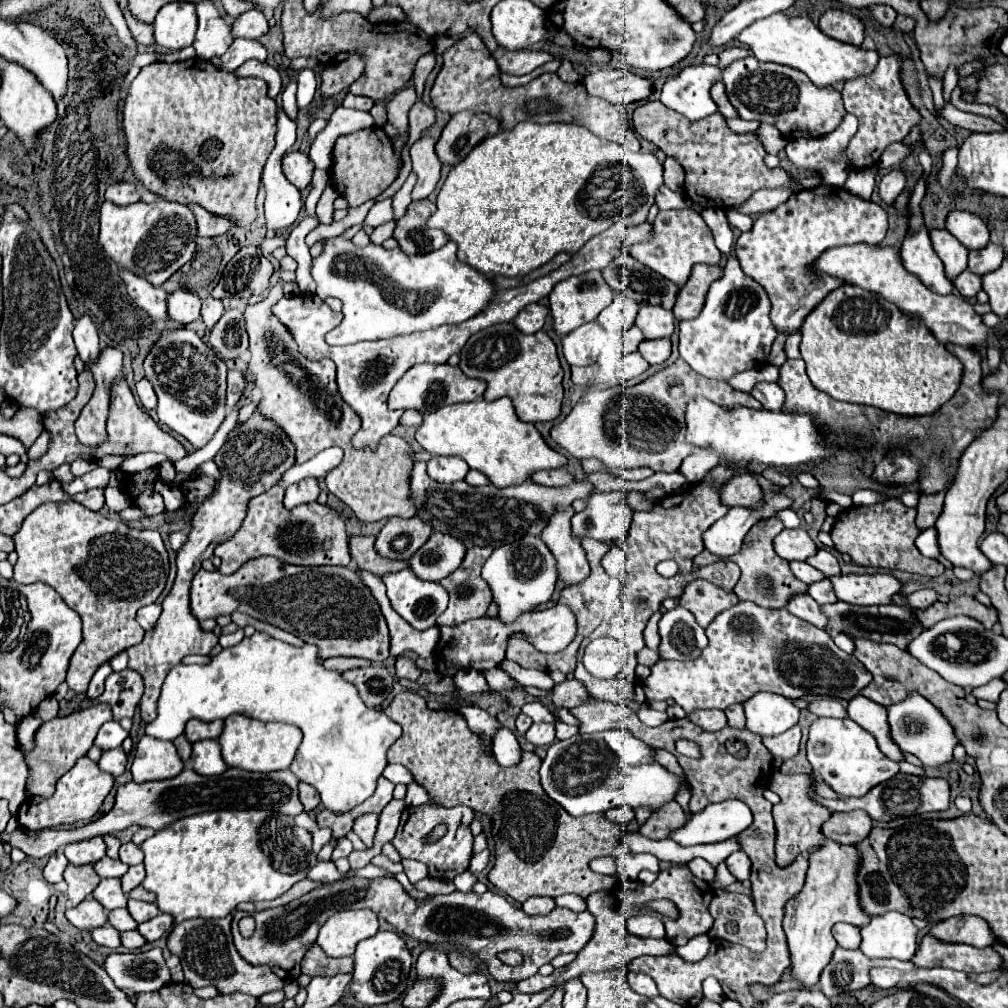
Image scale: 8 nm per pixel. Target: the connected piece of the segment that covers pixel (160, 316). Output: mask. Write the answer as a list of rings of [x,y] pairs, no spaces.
[[[122,270],[122,278],[126,282],[128,294],[144,312],[148,312],[154,320],[170,320],[168,308],[166,308],[166,292],[160,286],[156,288],[150,282],[146,282],[144,278],[140,278],[128,270]]]

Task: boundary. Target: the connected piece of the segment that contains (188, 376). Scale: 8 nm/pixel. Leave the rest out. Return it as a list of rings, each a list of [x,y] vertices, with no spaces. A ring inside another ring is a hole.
[[[188,328],[162,330],[144,358],[144,374],[156,390],[156,414],[162,424],[202,448],[224,420],[226,364]]]

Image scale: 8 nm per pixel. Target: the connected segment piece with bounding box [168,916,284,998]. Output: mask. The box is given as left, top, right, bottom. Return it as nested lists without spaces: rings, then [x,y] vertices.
[[[232,916],[220,920],[196,918],[196,920],[184,920],[174,926],[174,930],[168,934],[168,950],[180,958],[184,970],[184,982],[188,982],[192,988],[214,984],[220,994],[242,992],[256,998],[266,992],[282,990],[284,980],[280,980],[268,966],[250,966],[240,958],[240,954],[232,944],[230,922]]]

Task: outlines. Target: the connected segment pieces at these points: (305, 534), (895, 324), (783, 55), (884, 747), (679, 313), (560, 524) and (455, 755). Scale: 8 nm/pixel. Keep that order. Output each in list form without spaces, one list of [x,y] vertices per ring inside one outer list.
[[[272,486],[272,490],[252,500],[248,516],[244,518],[240,530],[236,530],[232,538],[222,542],[214,550],[214,554],[222,558],[222,566],[218,568],[220,572],[232,574],[244,562],[264,554],[274,556],[282,562],[304,564],[304,566],[326,566],[326,564],[348,566],[350,564],[348,534],[342,518],[332,508],[312,502],[312,504],[302,504],[292,510],[286,510],[282,498],[284,498],[284,488]]]
[[[840,286],[840,288],[832,290],[832,292],[812,310],[812,314],[808,314],[808,320],[804,320],[804,324],[802,324],[802,328],[800,328],[800,334],[802,334],[800,352],[802,352],[802,358],[804,358],[804,362],[806,362],[808,378],[812,380],[812,384],[814,384],[818,390],[830,394],[834,400],[856,402],[856,404],[870,404],[870,406],[882,408],[882,410],[886,410],[886,412],[896,412],[896,414],[904,414],[904,416],[924,416],[924,414],[934,414],[942,404],[946,404],[946,402],[952,398],[952,394],[956,392],[958,384],[960,384],[962,364],[956,362],[956,358],[946,350],[946,346],[940,344],[918,318],[912,318],[912,316],[902,314],[892,302],[886,302],[886,312],[884,312],[884,298],[882,298],[882,296],[872,294],[872,292],[866,292],[866,290],[862,290],[862,288],[856,288],[856,286]]]
[[[780,12],[752,22],[746,30],[738,34],[738,40],[744,46],[748,46],[758,60],[796,68],[804,72],[816,86],[832,86],[836,82],[864,78],[872,74],[880,58],[876,50],[864,50],[860,46],[844,44],[826,36],[808,16],[788,18],[786,14]]]
[[[858,694],[856,698],[852,698],[848,702],[848,716],[876,738],[880,750],[890,760],[900,762],[904,758],[902,752],[900,752],[900,748],[894,744],[890,736],[888,708],[878,706],[878,702],[872,702],[870,698]]]
[[[696,264],[692,268],[692,274],[688,282],[680,288],[676,296],[676,304],[672,308],[674,318],[680,320],[690,320],[696,318],[700,308],[704,306],[704,296],[710,288],[710,284],[720,278],[722,268],[720,266],[710,266],[710,264]]]
[[[564,508],[556,512],[554,518],[550,518],[548,522],[548,528],[544,528],[544,532],[540,534],[540,538],[544,540],[544,544],[552,550],[556,558],[558,580],[564,582],[566,586],[580,584],[590,574],[584,548],[572,536],[572,530],[570,530],[572,514],[574,514],[572,508]]]
[[[400,692],[384,708],[384,714],[402,726],[402,736],[388,748],[388,762],[402,764],[414,780],[426,788],[438,806],[470,806],[494,822],[494,866],[488,880],[514,898],[524,902],[530,896],[578,894],[588,898],[592,892],[612,890],[616,876],[594,874],[588,862],[598,856],[626,854],[620,846],[622,824],[610,822],[604,814],[574,818],[560,804],[552,802],[540,786],[540,756],[522,752],[516,766],[500,766],[486,752],[482,738],[472,732],[456,710],[430,710],[416,692]]]

